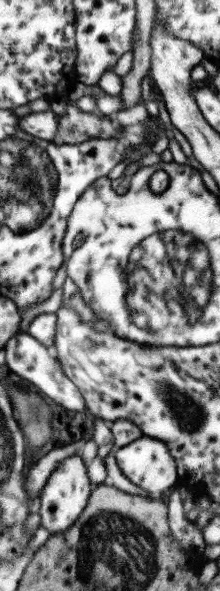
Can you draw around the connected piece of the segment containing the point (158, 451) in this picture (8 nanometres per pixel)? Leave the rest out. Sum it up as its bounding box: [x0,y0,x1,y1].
[113,435,177,500]

